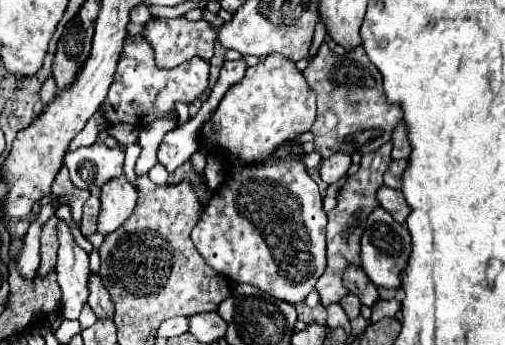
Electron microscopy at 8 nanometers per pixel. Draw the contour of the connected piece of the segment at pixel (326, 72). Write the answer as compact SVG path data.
M328 44L320 46L320 52L308 62L304 76L318 96L318 116L312 126L316 136L314 144L322 158L330 158L336 152L374 152L382 144L390 142L392 130L402 120L400 104L388 104L382 88L382 74L368 60L362 46L342 56L336 56Z

